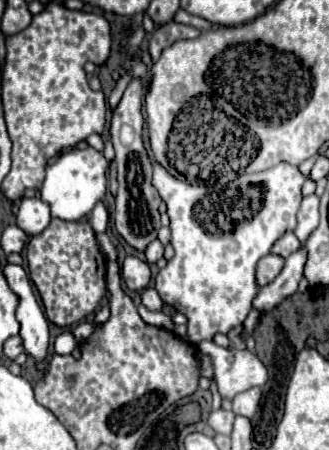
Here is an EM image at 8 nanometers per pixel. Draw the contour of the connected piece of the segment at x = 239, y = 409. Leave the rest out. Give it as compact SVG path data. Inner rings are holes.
M259 387L243 391L233 399L233 413L243 415L247 419L253 419L255 413L257 413L259 401L261 401L261 389Z

